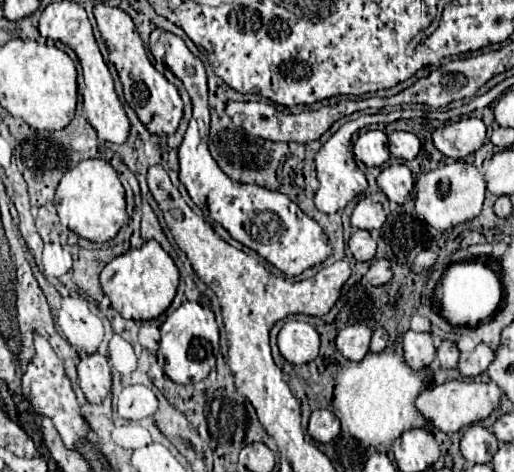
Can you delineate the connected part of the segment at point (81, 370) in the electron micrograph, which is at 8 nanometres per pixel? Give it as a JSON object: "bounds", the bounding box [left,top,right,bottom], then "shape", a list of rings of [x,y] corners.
{"bounds":[78,352,112,404],"shape":[[[98,352],[84,356],[78,364],[78,380],[88,402],[100,404],[112,386],[112,376],[106,356]]]}

